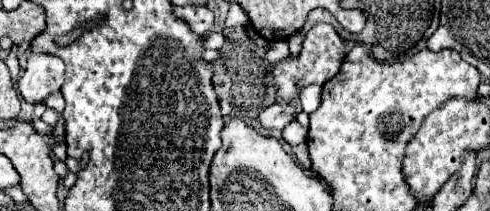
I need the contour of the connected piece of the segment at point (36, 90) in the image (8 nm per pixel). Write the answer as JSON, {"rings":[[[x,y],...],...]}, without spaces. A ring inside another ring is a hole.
{"rings":[[[30,52],[26,70],[18,82],[20,96],[26,102],[38,104],[56,90],[60,90],[64,80],[64,62],[52,54],[36,54]]]}

